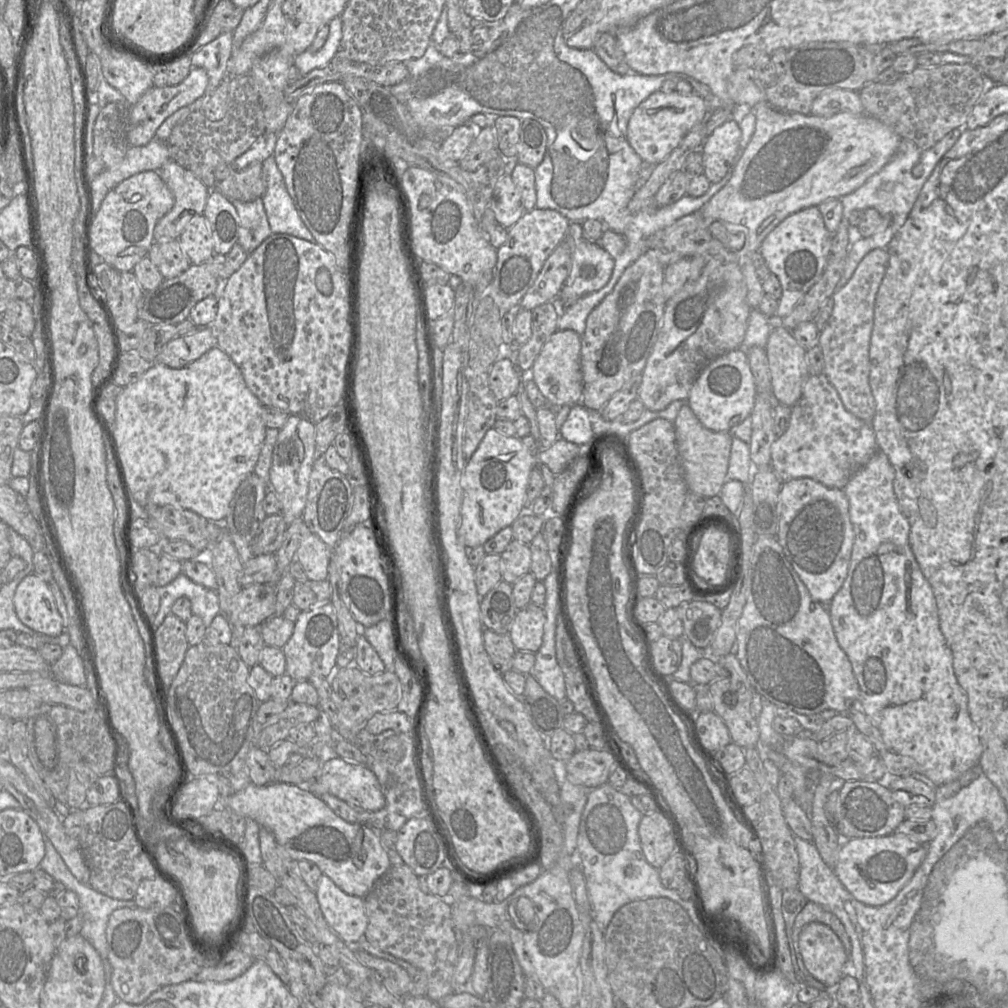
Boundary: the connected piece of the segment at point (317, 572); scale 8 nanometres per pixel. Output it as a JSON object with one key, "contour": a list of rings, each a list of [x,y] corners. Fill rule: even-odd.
{"contour":[[[305,525],[303,537],[295,553],[295,560],[302,566],[308,580],[327,580],[332,550],[319,536],[308,531]]]}

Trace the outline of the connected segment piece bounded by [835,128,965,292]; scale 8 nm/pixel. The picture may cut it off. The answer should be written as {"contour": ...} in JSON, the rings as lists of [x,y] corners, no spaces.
{"contour":[[[956,128],[946,134],[933,147],[921,149],[909,139],[902,139],[900,145],[891,160],[876,174],[872,175],[861,187],[840,198],[843,205],[843,217],[849,223],[849,216],[855,210],[876,209],[881,215],[890,214],[892,223],[884,230],[879,230],[872,236],[861,238],[853,242],[846,257],[846,265],[843,275],[835,287],[835,292],[843,288],[854,274],[861,260],[872,250],[886,248],[894,235],[907,220],[918,195],[934,170],[935,166],[943,158],[960,137],[965,128]]]}

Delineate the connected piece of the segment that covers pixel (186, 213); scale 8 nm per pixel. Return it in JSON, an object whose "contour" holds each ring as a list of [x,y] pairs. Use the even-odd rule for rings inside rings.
{"contour":[[[169,159],[158,170],[160,177],[174,196],[172,209],[160,218],[154,228],[154,241],[178,239],[189,221],[196,215],[203,215],[210,188],[206,187],[194,173]]]}

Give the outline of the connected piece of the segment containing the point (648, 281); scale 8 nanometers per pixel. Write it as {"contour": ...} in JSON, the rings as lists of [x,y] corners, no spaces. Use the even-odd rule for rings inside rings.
{"contour":[[[646,251],[625,269],[612,291],[588,315],[585,331],[581,336],[580,351],[581,403],[587,410],[601,411],[616,392],[631,379],[641,376],[657,339],[665,311],[664,268],[652,251]]]}

